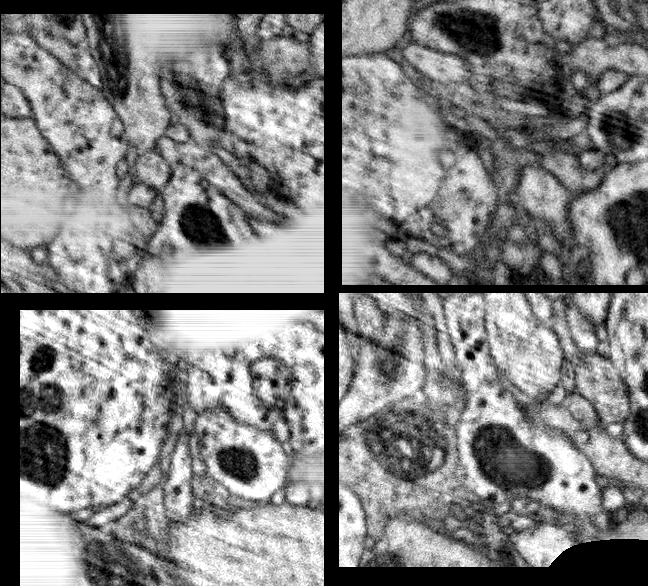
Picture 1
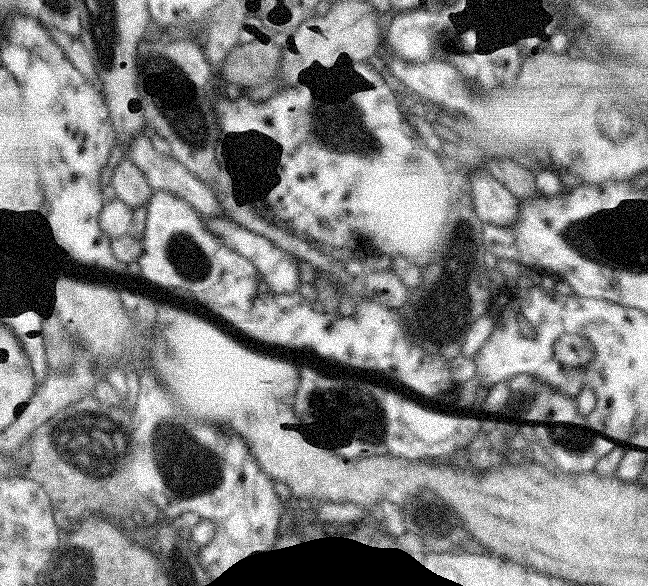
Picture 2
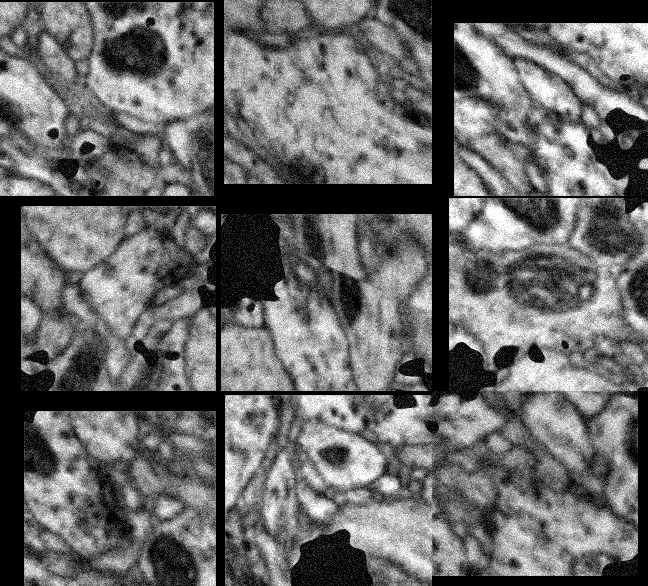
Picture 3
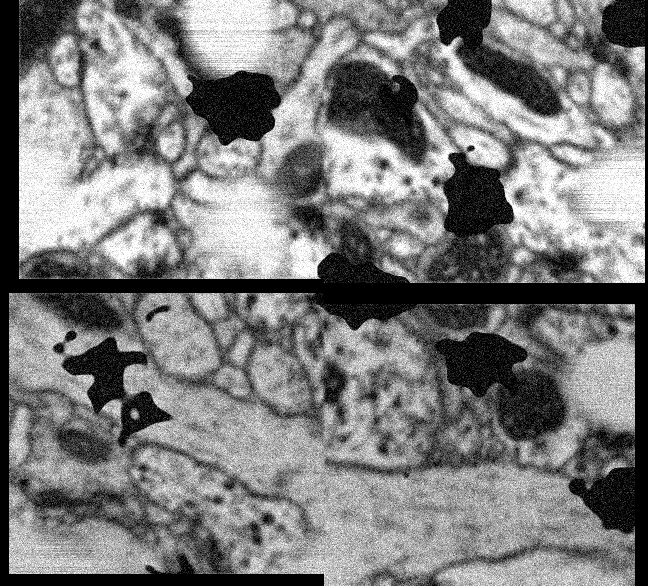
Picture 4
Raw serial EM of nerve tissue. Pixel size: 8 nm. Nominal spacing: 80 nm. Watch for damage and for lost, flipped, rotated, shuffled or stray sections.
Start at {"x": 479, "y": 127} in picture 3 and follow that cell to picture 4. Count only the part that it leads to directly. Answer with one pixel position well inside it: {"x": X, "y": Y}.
{"x": 206, "y": 273}

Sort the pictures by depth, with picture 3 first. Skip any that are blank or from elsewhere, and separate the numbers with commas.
3, 1, 2, 4

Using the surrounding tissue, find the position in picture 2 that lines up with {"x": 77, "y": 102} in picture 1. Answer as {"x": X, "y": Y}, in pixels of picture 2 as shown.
{"x": 61, "y": 94}

